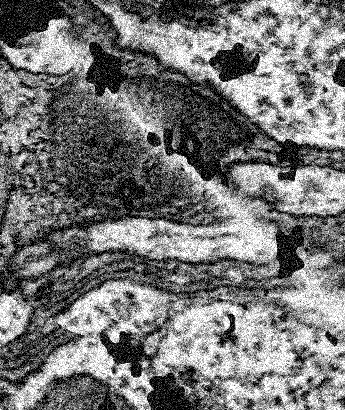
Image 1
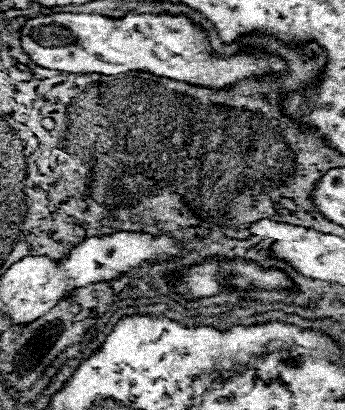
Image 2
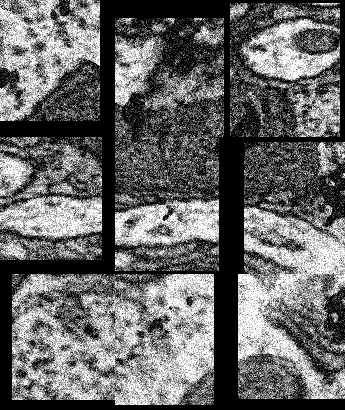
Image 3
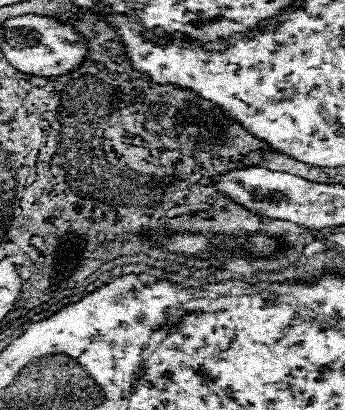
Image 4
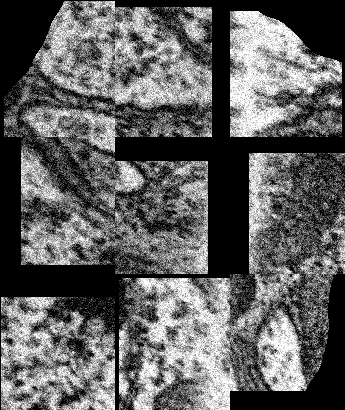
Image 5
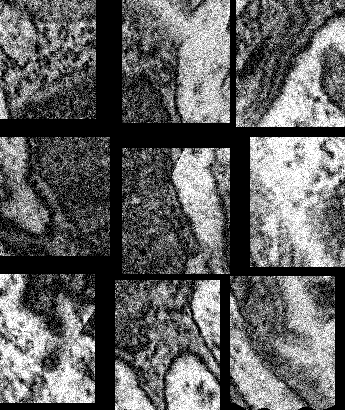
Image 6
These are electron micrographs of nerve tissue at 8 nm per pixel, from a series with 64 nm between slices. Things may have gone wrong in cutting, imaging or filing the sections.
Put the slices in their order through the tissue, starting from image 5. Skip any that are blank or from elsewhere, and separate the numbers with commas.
5, 4, 1, 3, 6, 2

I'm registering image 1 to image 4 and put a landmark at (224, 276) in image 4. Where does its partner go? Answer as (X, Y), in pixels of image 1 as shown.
(214, 274)

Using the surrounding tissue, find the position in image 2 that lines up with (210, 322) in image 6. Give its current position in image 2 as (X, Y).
(275, 231)

